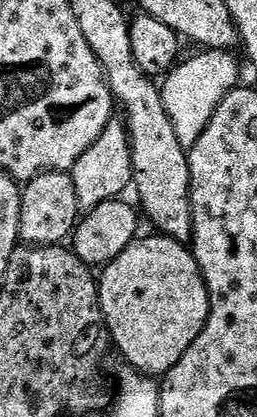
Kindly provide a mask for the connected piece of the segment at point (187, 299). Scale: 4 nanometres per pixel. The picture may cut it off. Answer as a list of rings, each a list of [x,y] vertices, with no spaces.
[[[165,236],[153,237],[135,238],[131,246],[105,266],[98,278],[98,299],[109,341],[126,357],[125,365],[147,376],[164,376],[192,348],[196,336],[200,336],[210,315],[210,293],[187,243]]]

